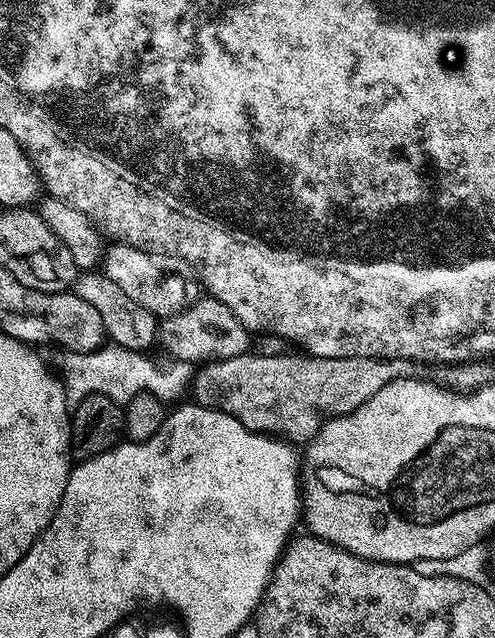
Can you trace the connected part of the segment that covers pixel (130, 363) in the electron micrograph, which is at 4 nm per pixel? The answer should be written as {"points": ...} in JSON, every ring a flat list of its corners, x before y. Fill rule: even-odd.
{"points":[[105,344,99,350,91,350,89,354,60,352,57,355,55,369,72,404,91,394,101,394,121,404,130,401,136,394,153,394,171,400,178,397,183,388,185,391,194,373,193,363,173,361,172,366,160,367,148,359,147,353,127,350,115,344]]}

